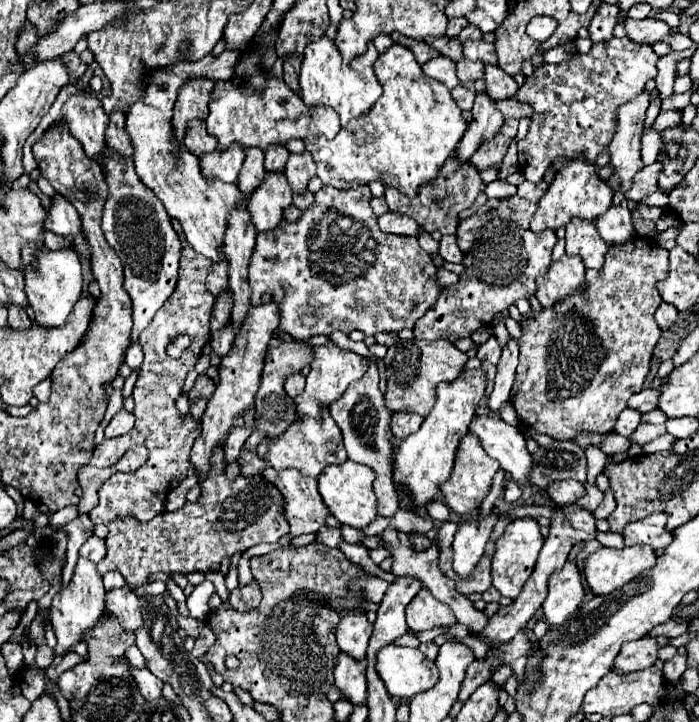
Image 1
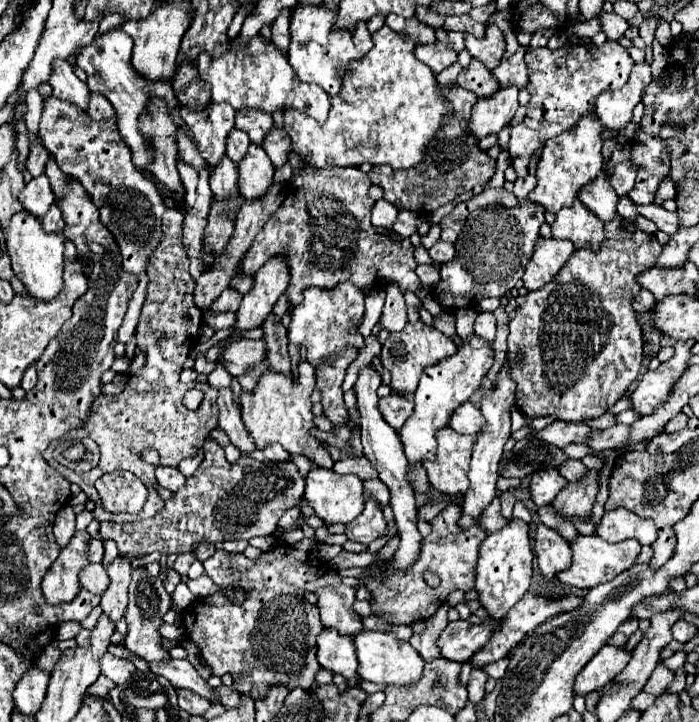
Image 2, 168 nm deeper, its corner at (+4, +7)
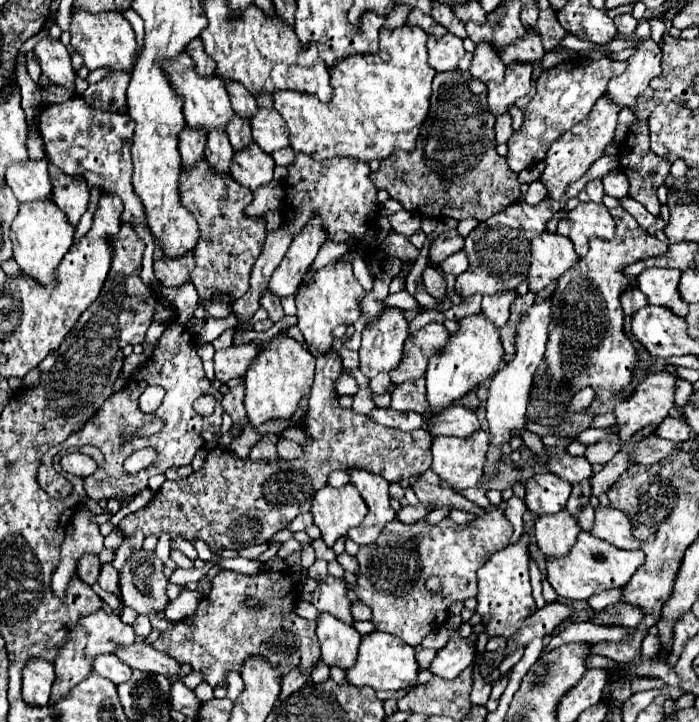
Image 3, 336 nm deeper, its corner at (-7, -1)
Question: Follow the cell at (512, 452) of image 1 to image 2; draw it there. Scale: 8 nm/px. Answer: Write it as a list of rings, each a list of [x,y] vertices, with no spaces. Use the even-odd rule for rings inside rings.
[[[464,403],[464,407],[456,409],[456,415],[452,415],[452,423],[450,427],[458,433],[466,433],[466,435],[480,435],[482,427],[484,427],[486,419],[480,413],[480,409],[474,403]]]

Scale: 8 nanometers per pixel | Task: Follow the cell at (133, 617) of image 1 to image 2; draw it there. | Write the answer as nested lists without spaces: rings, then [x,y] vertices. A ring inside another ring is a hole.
[[[88,565],[84,567],[84,571],[80,573],[80,583],[84,589],[88,589],[94,595],[102,595],[108,589],[108,573],[102,565]]]

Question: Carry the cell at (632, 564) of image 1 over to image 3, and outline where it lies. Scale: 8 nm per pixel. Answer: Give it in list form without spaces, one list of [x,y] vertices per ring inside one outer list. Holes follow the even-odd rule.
[[[581,531],[577,535],[575,545],[571,547],[571,551],[565,557],[551,557],[547,555],[547,581],[551,583],[551,587],[555,589],[555,593],[559,597],[567,597],[567,599],[589,599],[595,593],[601,593],[605,589],[613,589],[613,587],[623,587],[633,575],[635,571],[643,565],[645,555],[635,549],[635,551],[623,551],[613,547],[607,541],[595,539],[591,533]]]

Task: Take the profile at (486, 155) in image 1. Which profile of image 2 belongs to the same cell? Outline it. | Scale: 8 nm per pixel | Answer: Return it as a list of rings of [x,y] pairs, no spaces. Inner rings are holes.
[[[518,87],[500,89],[492,99],[478,99],[470,117],[470,131],[476,139],[500,133],[516,115]]]

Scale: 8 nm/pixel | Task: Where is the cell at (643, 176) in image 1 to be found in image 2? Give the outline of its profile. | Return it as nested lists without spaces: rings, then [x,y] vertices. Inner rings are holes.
[[[628,161],[616,165],[610,183],[612,183],[612,187],[616,189],[618,195],[628,195],[636,185],[636,167]]]

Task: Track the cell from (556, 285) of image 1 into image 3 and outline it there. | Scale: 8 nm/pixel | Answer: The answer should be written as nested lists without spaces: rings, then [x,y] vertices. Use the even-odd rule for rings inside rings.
[[[545,231],[531,239],[531,263],[529,263],[529,289],[539,293],[551,281],[559,279],[565,271],[575,267],[579,257],[575,255],[571,239]]]

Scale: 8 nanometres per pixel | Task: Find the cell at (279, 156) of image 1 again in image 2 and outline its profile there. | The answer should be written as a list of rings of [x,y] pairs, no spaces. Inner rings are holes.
[[[240,111],[236,113],[236,127],[246,131],[250,141],[262,147],[266,135],[274,127],[274,121],[272,115],[264,115],[262,111]]]

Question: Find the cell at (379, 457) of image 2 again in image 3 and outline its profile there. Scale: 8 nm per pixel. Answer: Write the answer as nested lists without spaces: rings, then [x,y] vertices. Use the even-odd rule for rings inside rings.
[[[387,307],[383,313],[363,331],[359,349],[359,369],[367,379],[373,379],[379,371],[389,373],[397,367],[403,343],[409,337],[409,321],[403,309]]]

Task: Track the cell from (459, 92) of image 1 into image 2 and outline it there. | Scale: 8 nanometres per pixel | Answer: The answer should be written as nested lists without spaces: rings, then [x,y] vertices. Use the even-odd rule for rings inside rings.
[[[454,63],[454,67],[448,67],[448,71],[442,71],[440,75],[436,75],[436,79],[438,79],[440,85],[444,85],[444,87],[452,87],[452,85],[456,83],[456,77],[458,77],[460,71],[462,71],[460,63]]]

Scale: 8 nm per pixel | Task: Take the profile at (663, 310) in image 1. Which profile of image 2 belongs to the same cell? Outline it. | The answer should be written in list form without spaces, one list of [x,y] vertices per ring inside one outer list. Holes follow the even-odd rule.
[[[642,289],[640,295],[636,295],[636,299],[632,301],[632,305],[636,307],[636,311],[652,311],[656,305],[656,297],[652,293],[648,293],[648,289]]]

